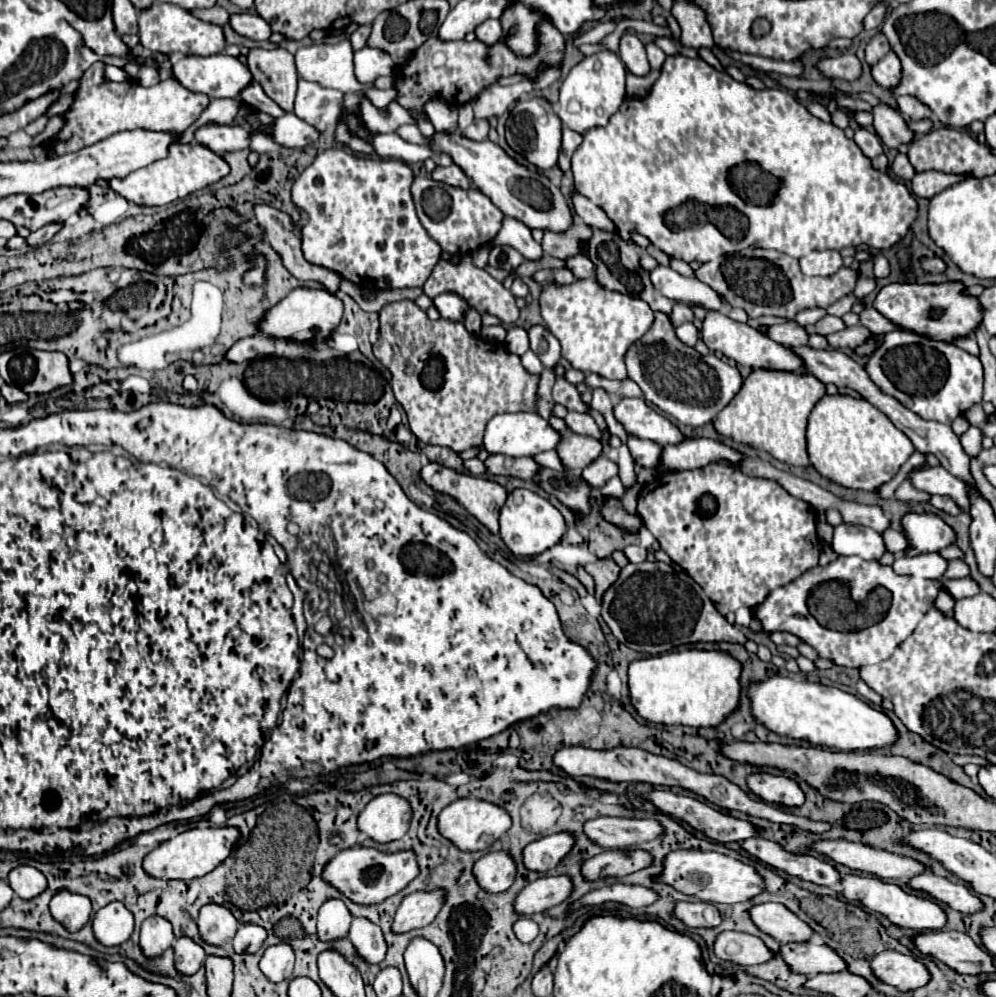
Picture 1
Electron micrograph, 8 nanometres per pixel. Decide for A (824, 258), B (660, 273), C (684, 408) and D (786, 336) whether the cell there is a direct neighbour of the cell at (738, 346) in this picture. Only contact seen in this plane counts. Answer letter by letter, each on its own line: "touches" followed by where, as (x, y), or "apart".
A: apart
B: touches (715, 309)
C: touches (718, 354)
D: touches (776, 341)

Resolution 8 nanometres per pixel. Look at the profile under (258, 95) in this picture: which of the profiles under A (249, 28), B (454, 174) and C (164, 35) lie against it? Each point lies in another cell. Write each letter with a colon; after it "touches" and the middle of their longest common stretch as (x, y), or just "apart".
A: apart
B: apart
C: apart

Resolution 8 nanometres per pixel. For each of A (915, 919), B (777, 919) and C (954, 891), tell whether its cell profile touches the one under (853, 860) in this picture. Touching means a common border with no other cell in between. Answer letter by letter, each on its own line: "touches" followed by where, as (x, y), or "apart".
A: touches (871, 874)
B: apart
C: touches (917, 875)

